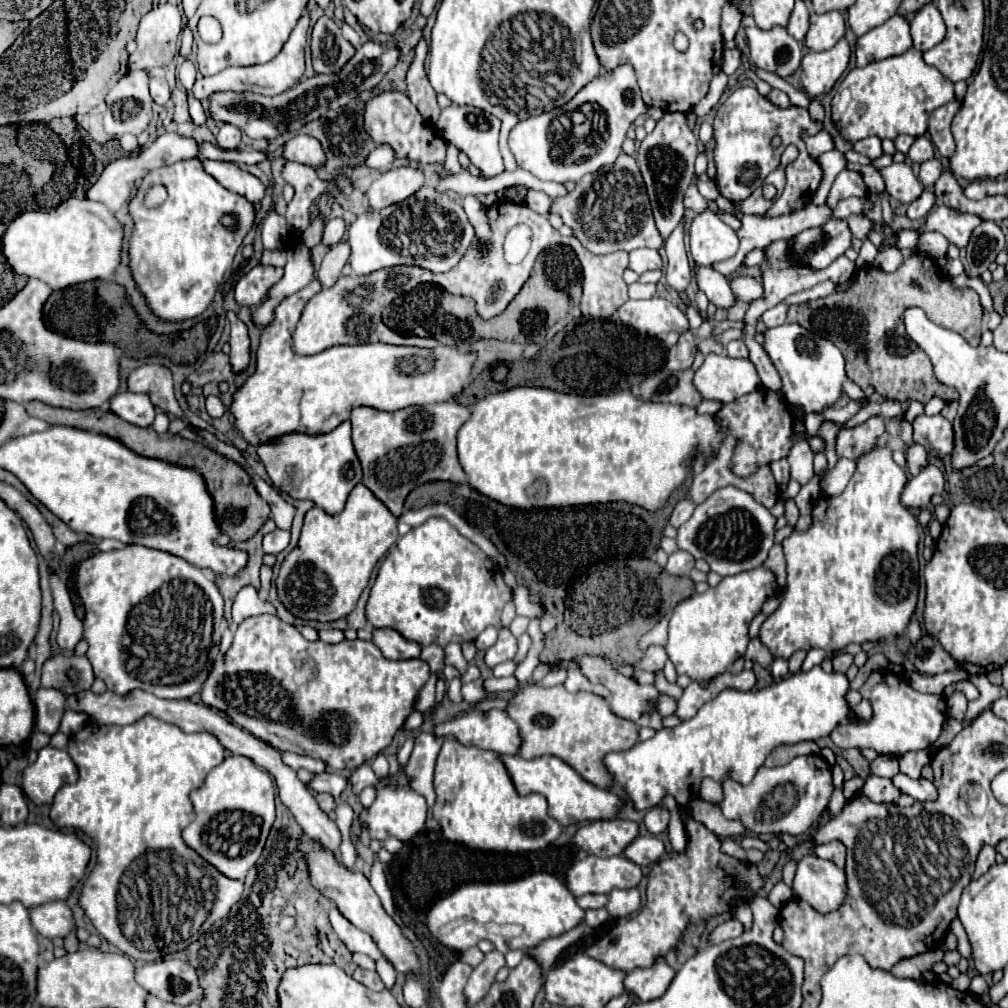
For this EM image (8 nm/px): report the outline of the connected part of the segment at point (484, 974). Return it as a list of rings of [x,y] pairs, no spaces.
[[[498,949],[484,955],[484,961],[478,967],[474,967],[474,971],[472,971],[470,979],[468,979],[468,985],[464,989],[466,999],[468,999],[468,1007],[474,1007],[488,993],[490,985],[496,979],[498,969],[502,969],[504,965],[506,965],[504,955]]]

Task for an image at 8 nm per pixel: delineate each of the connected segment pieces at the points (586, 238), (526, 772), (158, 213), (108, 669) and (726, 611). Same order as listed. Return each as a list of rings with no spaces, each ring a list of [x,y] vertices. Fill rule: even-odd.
[[[620,153],[612,167],[600,169],[600,173],[584,175],[574,189],[564,197],[552,199],[550,211],[562,217],[582,247],[594,255],[608,255],[614,251],[632,251],[638,247],[660,249],[664,245],[662,235],[656,229],[652,209],[648,203],[646,187],[634,157]]]
[[[500,755],[500,761],[504,763],[518,795],[530,795],[530,793],[544,795],[548,801],[548,815],[554,817],[564,827],[582,821],[612,819],[616,815],[620,799],[614,793],[584,781],[568,763],[560,761],[558,757],[544,755],[536,759],[522,759],[520,755]]]
[[[184,159],[178,161],[170,167],[164,169],[156,169],[152,173],[148,173],[136,193],[136,197],[130,199],[128,203],[128,213],[132,217],[132,237],[128,243],[128,257],[130,257],[130,271],[132,277],[136,281],[138,291],[144,295],[146,305],[150,307],[150,311],[162,319],[162,321],[186,321],[186,319],[194,319],[200,313],[206,311],[206,307],[212,303],[226,269],[230,269],[234,255],[238,251],[238,247],[242,245],[242,239],[246,237],[246,233],[252,229],[254,225],[254,207],[252,203],[248,203],[242,195],[234,195],[228,189],[224,189],[212,175],[208,175],[200,163],[200,159]],[[152,183],[162,183],[168,189],[168,199],[164,201],[164,205],[156,207],[156,209],[146,209],[142,205],[142,197],[148,191],[148,187]],[[224,215],[232,215],[236,219],[234,227],[224,227],[222,225],[222,217]]]
[[[128,545],[124,549],[116,549],[116,551],[108,551],[108,553],[98,553],[90,559],[86,559],[80,567],[78,567],[78,593],[82,597],[82,603],[86,607],[86,617],[84,617],[84,639],[88,641],[88,653],[86,657],[90,659],[92,667],[94,667],[94,675],[100,677],[108,691],[114,691],[118,695],[124,695],[132,689],[144,689],[160,699],[188,699],[196,693],[200,693],[204,681],[208,679],[208,673],[212,671],[214,659],[218,657],[218,645],[220,645],[220,623],[222,623],[222,615],[224,615],[224,599],[216,587],[216,583],[212,581],[212,577],[202,571],[200,567],[170,555],[166,551],[158,551],[158,549],[150,549],[150,547],[142,547],[142,545]]]
[[[760,567],[752,573],[736,573],[724,577],[716,587],[680,601],[668,623],[666,653],[678,675],[688,675],[704,689],[716,675],[722,675],[730,665],[746,653],[750,635],[748,625],[760,613],[766,597],[774,593],[776,579],[772,571]]]

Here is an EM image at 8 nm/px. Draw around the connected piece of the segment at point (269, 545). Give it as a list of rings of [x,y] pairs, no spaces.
[[[274,529],[272,533],[266,533],[264,539],[262,539],[262,549],[266,553],[272,553],[272,555],[278,555],[282,549],[286,549],[290,541],[290,531],[284,531],[284,529]]]

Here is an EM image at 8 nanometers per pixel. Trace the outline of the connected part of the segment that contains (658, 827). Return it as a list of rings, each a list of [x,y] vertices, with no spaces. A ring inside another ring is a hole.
[[[658,805],[658,807],[648,809],[648,813],[644,817],[644,825],[646,825],[646,829],[652,835],[658,835],[658,833],[666,831],[668,821],[670,821],[670,813],[668,813],[668,809],[664,805]]]

